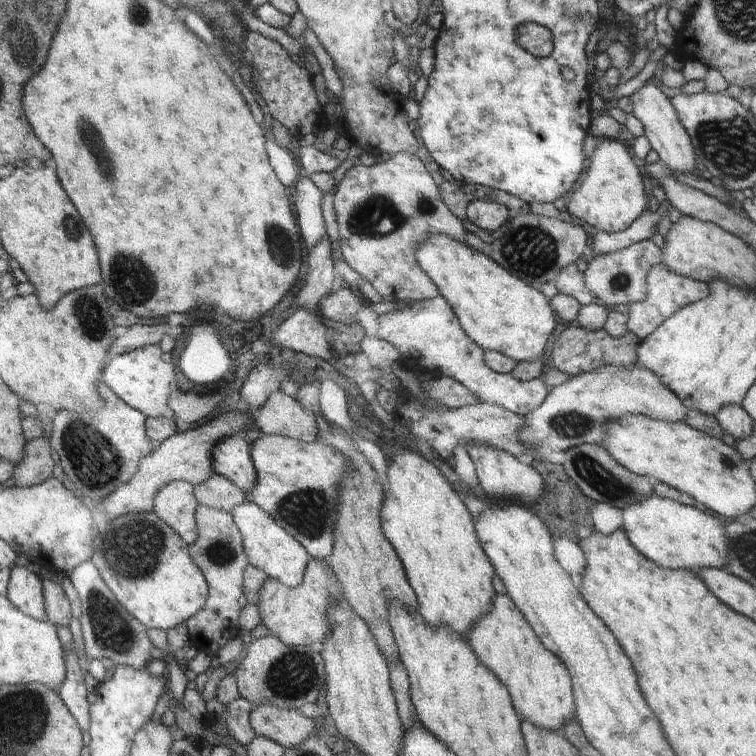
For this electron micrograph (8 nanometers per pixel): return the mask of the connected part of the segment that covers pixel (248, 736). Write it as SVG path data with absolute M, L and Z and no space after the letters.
M239 696L226 705L223 714L229 734L244 746L250 744L256 735L249 721L252 710L254 710L253 704Z

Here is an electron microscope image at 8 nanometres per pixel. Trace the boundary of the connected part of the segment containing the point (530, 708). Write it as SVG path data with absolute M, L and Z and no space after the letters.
M498 594L494 598L492 610L473 624L466 639L480 660L506 685L512 694L514 708L529 723L547 731L560 731L576 715L569 669L557 653L545 646L510 596Z

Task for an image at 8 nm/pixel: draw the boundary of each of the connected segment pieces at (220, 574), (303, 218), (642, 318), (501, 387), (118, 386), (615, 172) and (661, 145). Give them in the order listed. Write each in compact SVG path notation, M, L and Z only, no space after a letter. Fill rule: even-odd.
M201 505L196 508L195 518L198 540L190 547L191 556L203 572L208 585L208 596L202 610L186 621L190 646L206 653L210 658L218 654L228 640L240 636L238 622L242 608L248 605L244 592L244 578L250 566L243 536L232 512Z
M304 175L295 188L294 208L297 208L298 224L305 238L307 252L322 244L327 236L320 206L322 195L321 190Z
M657 264L652 268L648 276L649 292L642 302L630 303L627 314L627 327L638 338L645 339L653 334L666 319L686 305L697 303L709 294L709 285L705 281L699 281L692 277L682 276L677 272L670 271L664 264Z
M441 294L433 299L406 303L398 310L381 314L375 334L376 339L386 341L396 348L402 360L416 360L422 368L428 368L434 374L457 380L480 402L498 405L523 417L540 407L548 398L550 389L542 377L521 381L512 372L494 372L485 360L486 350L465 332L453 307Z
M149 342L146 346L115 356L106 366L103 366L100 380L109 385L127 405L138 409L147 417L172 419L175 416L168 404L168 399L172 388L176 386L176 368L172 362L172 355L162 352L160 345Z
M610 139L598 140L596 150L591 158L590 168L583 176L582 184L575 189L568 204L568 212L590 224L592 228L607 233L619 233L632 226L634 220L646 208L646 194L640 178L640 168L632 162L628 150Z
M648 82L630 98L634 107L633 115L643 124L645 136L652 146L652 156L676 173L694 172L697 162L696 149L693 147L691 136L683 128L671 100L658 87Z

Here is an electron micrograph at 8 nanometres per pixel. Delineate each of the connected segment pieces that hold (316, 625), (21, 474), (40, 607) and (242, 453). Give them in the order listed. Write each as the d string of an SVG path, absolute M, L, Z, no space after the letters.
M310 558L300 587L290 588L279 580L268 577L259 590L258 598L256 605L262 623L271 630L272 635L290 646L310 646L325 642L333 634L333 608L344 599L344 590L338 576L326 562Z
M50 438L28 442L28 454L15 470L16 485L23 487L42 484L54 474L54 448Z
M17 566L11 576L11 585L7 594L18 608L41 621L49 620L45 582L41 575L32 570Z
M234 434L220 440L212 450L214 472L248 490L256 484L257 470L252 459L251 437Z

